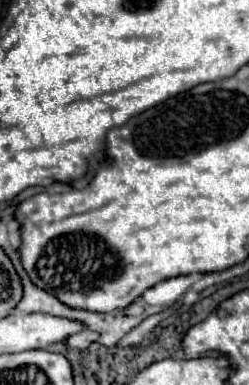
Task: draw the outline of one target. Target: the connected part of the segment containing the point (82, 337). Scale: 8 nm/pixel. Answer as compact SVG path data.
M82 330L78 334L72 334L70 338L66 338L66 346L68 348L74 348L74 350L84 350L88 348L92 342L96 342L98 334L92 332L92 330Z

